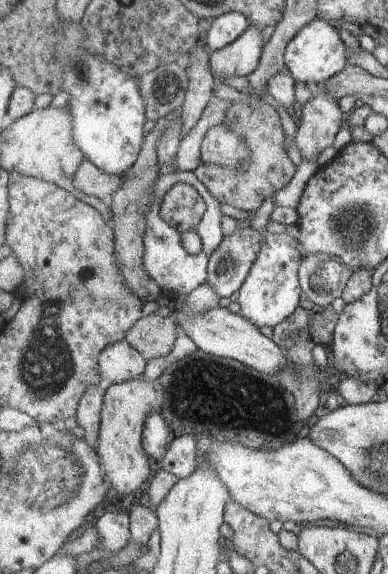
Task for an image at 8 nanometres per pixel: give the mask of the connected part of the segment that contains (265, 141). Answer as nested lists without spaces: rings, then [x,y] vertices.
[[[232,101],[232,108],[228,111],[225,122],[229,122],[231,127],[236,127],[246,135],[246,141],[252,145],[253,159],[249,165],[235,165],[234,168],[202,163],[194,174],[221,203],[250,211],[252,214],[271,193],[276,193],[291,183],[297,173],[297,165],[291,161],[283,145],[286,137],[281,125],[281,115],[265,101],[255,106],[244,101]]]

